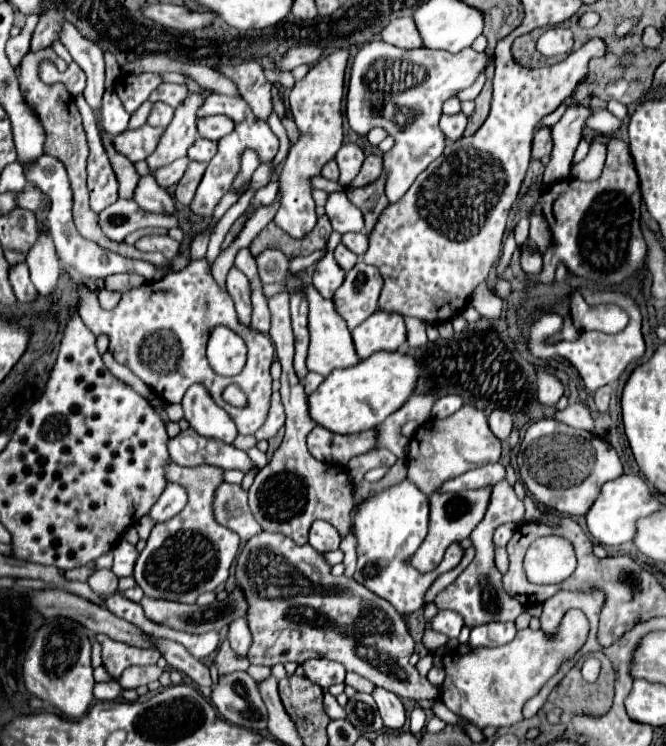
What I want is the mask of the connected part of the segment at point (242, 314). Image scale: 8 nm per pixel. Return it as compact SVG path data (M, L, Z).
M232 267L228 271L226 289L228 289L230 297L234 299L238 321L242 321L242 325L250 325L252 303L250 303L250 291L248 291L248 277L238 267Z

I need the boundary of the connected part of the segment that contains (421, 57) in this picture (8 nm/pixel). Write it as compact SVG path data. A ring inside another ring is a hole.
M370 41L366 43L354 57L352 73L350 73L350 87L346 95L346 119L350 129L358 135L366 135L372 127L384 127L394 139L396 145L392 151L384 153L384 169L388 171L386 181L386 197L390 203L396 203L414 183L414 179L436 159L442 155L446 147L446 137L438 127L438 119L442 115L442 103L456 95L460 89L470 87L478 75L488 65L488 55L478 53L474 49L462 49L460 53L452 55L440 49L396 49L394 45L386 45L384 41Z

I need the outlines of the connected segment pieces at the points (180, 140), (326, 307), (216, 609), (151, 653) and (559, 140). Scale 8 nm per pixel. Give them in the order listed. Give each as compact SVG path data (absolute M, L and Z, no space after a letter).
M202 89L200 93L190 91L182 105L174 111L172 123L166 127L166 131L160 137L158 147L150 157L146 157L146 163L150 169L158 169L162 165L170 165L178 157L186 157L188 149L194 145L198 139L196 131L196 111L204 105L204 101L212 95L214 91Z
M296 275L288 279L288 289L290 291L306 289L306 297L310 303L310 349L308 349L308 361L306 361L308 369L316 371L320 375L330 375L334 369L356 365L360 361L360 357L354 349L352 335L346 327L346 321L342 321L342 317L338 317L338 311L334 309L332 301L324 299L312 285L306 285Z
M238 585L228 595L228 599L214 601L212 605L196 605L196 603L186 605L186 603L178 603L178 601L164 601L164 599L150 599L150 597L142 597L140 605L144 607L144 613L146 613L148 619L152 619L156 623L170 625L170 627L186 631L186 633L222 631L224 627L230 625L230 621L234 621L234 617L246 617L246 613L248 613L248 601L246 601L242 589L238 589Z
M96 635L96 641L100 641L102 645L102 661L104 661L104 669L118 679L122 675L122 671L126 667L132 665L152 665L160 659L160 653L154 649L138 649L126 643L118 643L106 635Z
M584 103L568 105L564 117L552 127L552 159L544 171L544 183L562 181L570 175L574 151L584 135L586 121L592 117L592 109Z

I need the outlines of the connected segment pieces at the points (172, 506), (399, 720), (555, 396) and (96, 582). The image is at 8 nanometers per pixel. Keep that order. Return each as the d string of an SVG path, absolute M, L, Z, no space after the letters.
M168 483L164 493L160 495L160 499L152 505L148 517L154 523L162 523L162 521L168 521L170 517L174 517L184 505L186 505L186 491L184 491L184 487L180 487L176 483Z
M374 687L372 697L378 705L382 719L384 719L384 727L400 729L406 721L406 711L402 707L402 701L394 693L390 693L388 689L382 689L382 687Z
M544 369L536 371L536 379L538 379L538 397L546 407L554 407L556 401L562 397L564 393L564 385L556 375L546 373Z
M98 569L90 575L88 585L94 593L98 593L102 597L108 597L108 595L118 591L118 577L110 569Z

